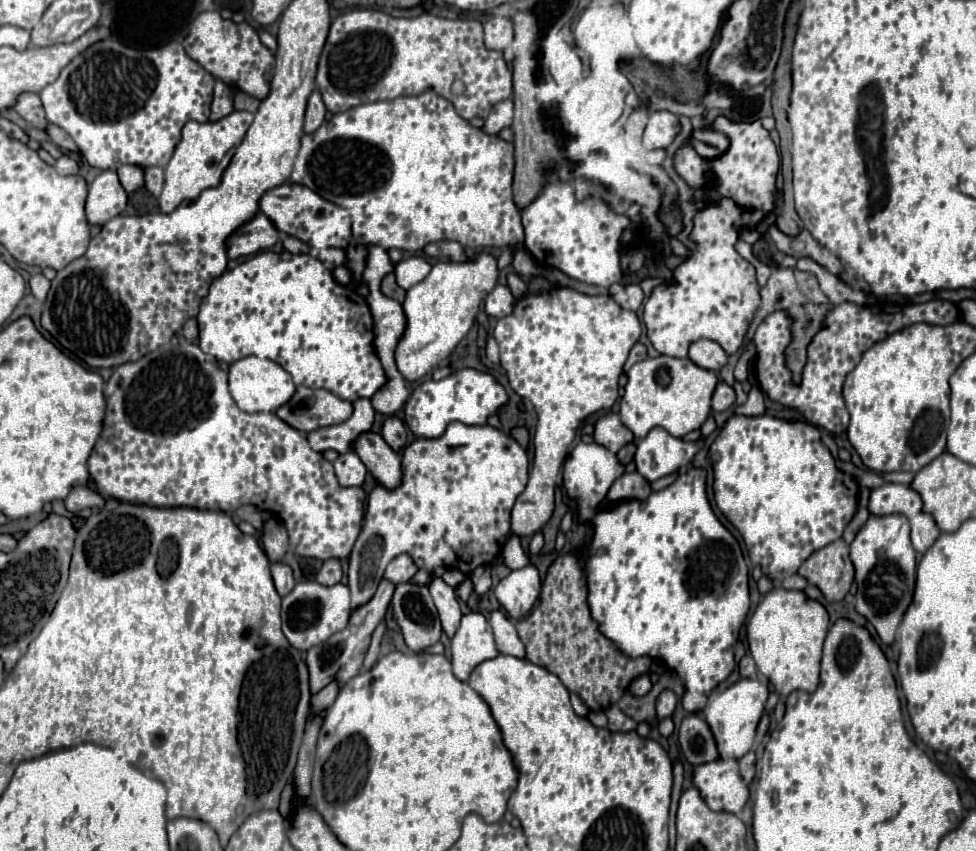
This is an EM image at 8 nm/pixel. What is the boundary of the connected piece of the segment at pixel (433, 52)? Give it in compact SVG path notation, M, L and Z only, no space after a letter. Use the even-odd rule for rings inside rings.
M369 8L343 12L333 20L327 44L319 58L315 80L329 112L343 112L367 102L393 100L397 96L435 90L455 106L461 118L471 120L475 116L487 118L497 102L513 96L511 72L503 60L503 52L485 48L483 26L479 20L447 20L433 14L421 14L417 18L393 18L381 10ZM457 80L461 80L465 86L461 94L453 94L453 84Z

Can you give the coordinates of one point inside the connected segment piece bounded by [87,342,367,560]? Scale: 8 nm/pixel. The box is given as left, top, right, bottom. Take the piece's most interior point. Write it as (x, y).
(173, 436)

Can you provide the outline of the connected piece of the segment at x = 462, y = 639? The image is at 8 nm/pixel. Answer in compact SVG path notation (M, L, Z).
M477 610L463 614L459 628L457 628L455 636L451 638L453 674L465 682L469 678L471 670L479 662L483 662L487 658L495 658L497 654L499 654L499 650L495 646L493 632L491 632L487 618Z

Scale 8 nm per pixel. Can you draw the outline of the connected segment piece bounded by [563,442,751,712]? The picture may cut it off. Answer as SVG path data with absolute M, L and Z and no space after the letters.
M577 444L573 448L573 452L569 454L569 458L565 460L565 466L563 466L563 486L567 490L567 494L571 498L575 498L579 502L579 518L581 520L587 520L587 522L593 522L595 526L595 532L593 532L593 540L589 544L589 554L587 554L587 564L585 564L585 576L587 576L587 584L589 584L589 608L591 608L591 616L599 622L599 630L611 638L615 642L617 648L621 648L627 656L651 656L651 662L657 674L661 675L674 671L679 678L683 680L685 684L685 692L683 692L683 698L681 698L681 704L687 712L697 712L697 710L703 710L709 702L709 694L713 692L713 688L727 680L727 676L735 670L735 642L737 642L737 636L739 636L739 630L747 618L747 612L749 612L749 606L751 606L751 600L749 600L749 572L747 572L747 566L745 566L745 560L743 560L743 554L741 554L741 548L737 544L737 540L731 536L731 532L717 520L717 516L713 514L711 510L711 504L707 500L707 490L705 490L705 478L707 478L707 472L701 470L701 468L689 468L685 474L681 474L671 486L667 486L665 490L661 492L653 492L647 500L625 500L625 502L619 502L617 506L613 506L611 510L599 510L601 506L601 500L605 498L607 490L611 488L611 484L617 480L617 476L623 474L623 466L619 464L617 456L613 452L609 452L607 448L599 446L599 444Z

